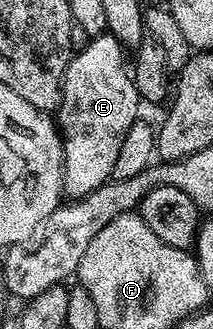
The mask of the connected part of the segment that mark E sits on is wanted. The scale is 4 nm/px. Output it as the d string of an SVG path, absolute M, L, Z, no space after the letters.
M112 34L96 35L71 58L62 78L62 100L56 112L62 139L62 189L70 199L82 199L110 182L124 133L140 117L127 48Z

